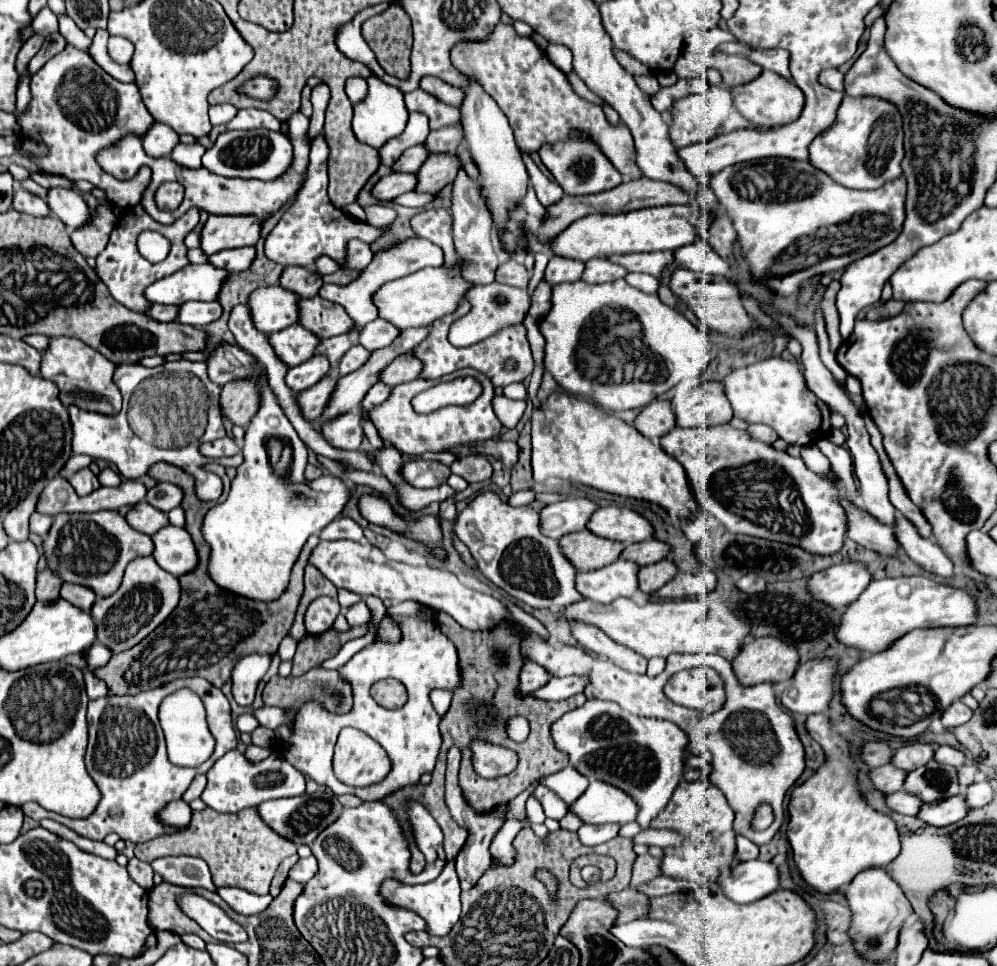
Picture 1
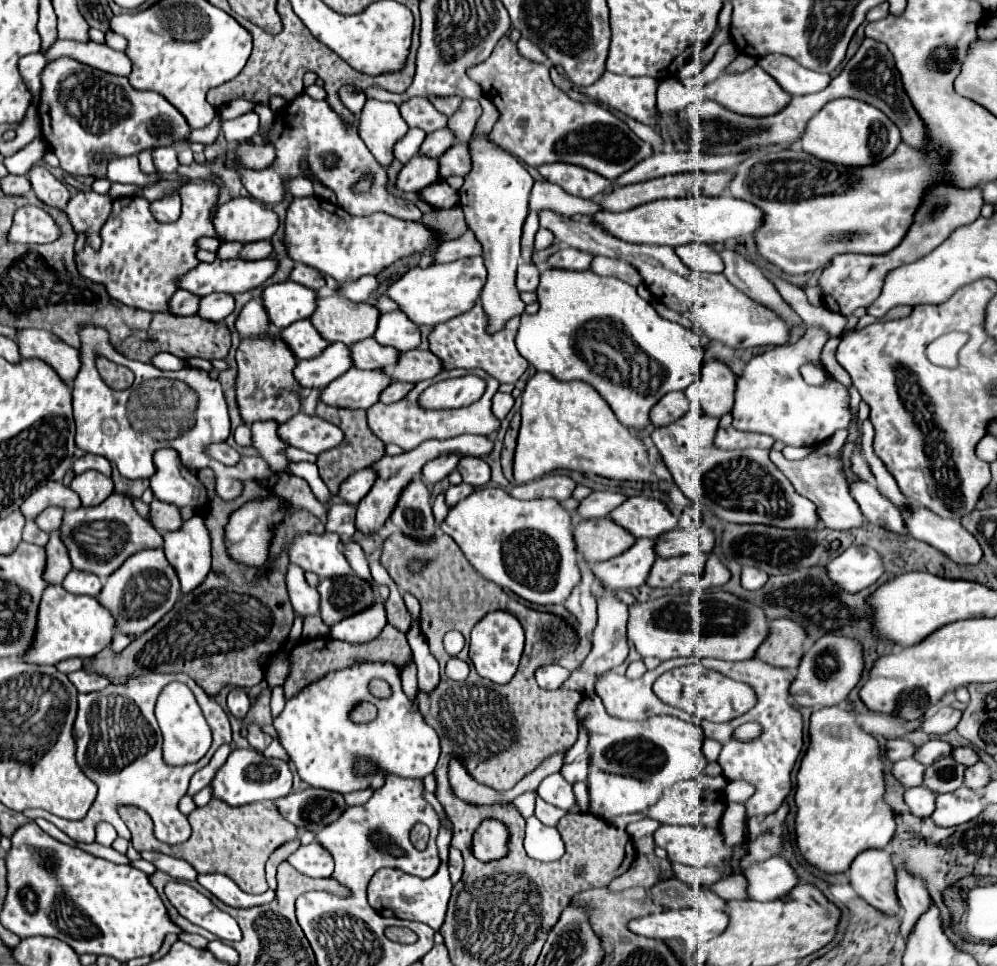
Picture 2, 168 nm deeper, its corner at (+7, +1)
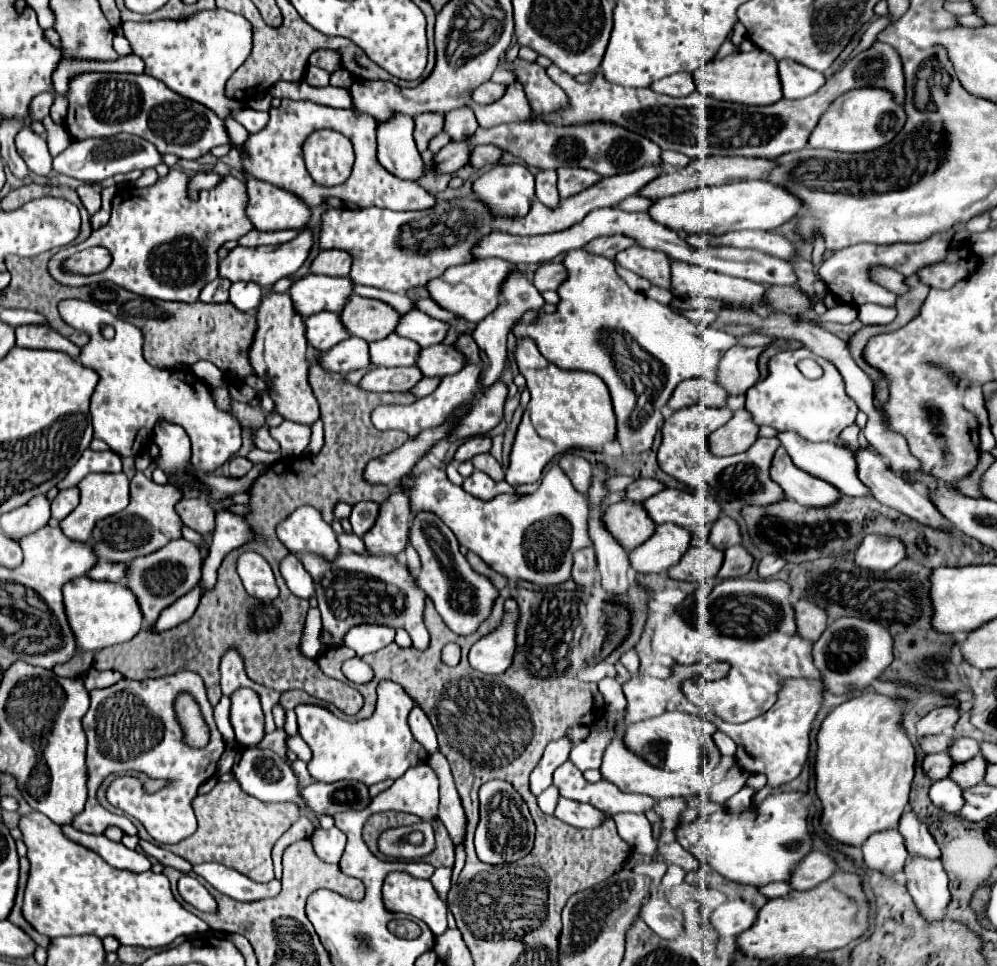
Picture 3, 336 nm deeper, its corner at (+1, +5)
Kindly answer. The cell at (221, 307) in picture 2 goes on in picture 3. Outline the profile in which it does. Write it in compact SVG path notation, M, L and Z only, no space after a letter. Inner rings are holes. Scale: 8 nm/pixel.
M234 283L230 291L230 303L240 307L240 311L258 309L262 299L262 287L258 283Z

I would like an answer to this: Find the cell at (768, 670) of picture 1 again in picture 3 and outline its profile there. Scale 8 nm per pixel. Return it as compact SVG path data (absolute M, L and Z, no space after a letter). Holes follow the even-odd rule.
M798 599L794 611L796 611L796 625L800 635L804 635L804 639L816 641L828 625L828 611L808 599Z

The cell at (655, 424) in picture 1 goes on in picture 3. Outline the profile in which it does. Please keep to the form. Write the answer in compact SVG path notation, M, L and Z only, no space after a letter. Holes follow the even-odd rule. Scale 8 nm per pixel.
M694 377L694 379L686 379L684 383L680 383L674 389L674 393L668 401L668 407L672 411L694 405L694 403L702 403L708 407L724 407L726 399L728 399L728 393L722 385L718 385L712 379Z

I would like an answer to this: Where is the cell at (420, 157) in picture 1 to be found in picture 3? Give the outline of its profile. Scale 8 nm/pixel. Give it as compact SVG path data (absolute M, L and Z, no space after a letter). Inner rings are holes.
M470 105L460 107L456 111L450 111L446 115L446 123L444 123L444 131L448 135L452 135L454 141L464 141L468 135L472 135L472 131L478 129L478 121L476 115L472 111Z

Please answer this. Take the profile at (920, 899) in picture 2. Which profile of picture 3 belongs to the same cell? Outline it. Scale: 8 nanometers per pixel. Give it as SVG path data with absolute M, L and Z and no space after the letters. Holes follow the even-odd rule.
M908 805L904 815L900 817L900 823L898 823L898 829L900 833L904 835L906 839L906 847L908 851L920 851L920 855L928 855L928 857L940 857L940 849L936 845L936 839L932 837L930 829L926 823L918 821L916 813L912 811L912 807Z

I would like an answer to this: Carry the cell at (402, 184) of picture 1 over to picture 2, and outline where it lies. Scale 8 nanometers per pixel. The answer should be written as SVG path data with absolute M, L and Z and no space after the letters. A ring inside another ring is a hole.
M412 157L398 173L396 189L410 193L422 191L424 187L438 181L438 161L426 157Z

